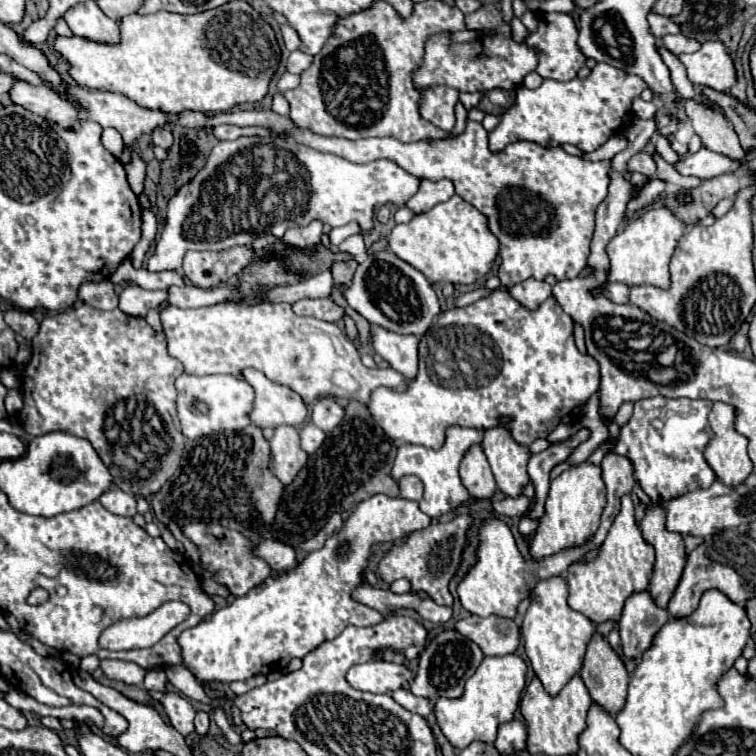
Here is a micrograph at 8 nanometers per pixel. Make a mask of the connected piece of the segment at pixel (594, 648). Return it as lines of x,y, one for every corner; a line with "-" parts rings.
597,631
587,643
581,677
591,693
591,699
603,705
611,715
615,715
623,707
623,697
627,697
629,673
621,657
611,649
609,641

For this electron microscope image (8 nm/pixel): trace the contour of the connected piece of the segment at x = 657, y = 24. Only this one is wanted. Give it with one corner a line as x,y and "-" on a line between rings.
649,13
649,25
651,25
651,31
655,33
655,37
663,37
667,33
679,33
679,27
669,19
669,17
663,17
663,15
657,15
657,13

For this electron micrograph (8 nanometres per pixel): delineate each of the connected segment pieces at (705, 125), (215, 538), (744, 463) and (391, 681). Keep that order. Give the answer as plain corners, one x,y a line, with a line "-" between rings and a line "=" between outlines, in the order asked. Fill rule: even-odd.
687,109
687,117
691,119
695,133
701,137
703,147
739,161
741,165
747,163
735,129
723,121
723,117
715,117
715,113
703,113
703,109
=
191,523
191,525
183,527
183,535
193,545
197,545
203,569
207,569
213,575
213,579
219,585
227,587
231,591
231,595
235,595
235,597
247,593
249,589
253,589
255,585
263,583
271,575
271,567
267,565
267,561
253,553
255,541
245,537
239,531
233,531
233,529
227,529
227,527
221,527
221,525
-
219,561
221,561
221,569
219,569
=
713,403
709,413
709,423
713,429
713,439
707,443
703,455
717,479
729,487
741,485
753,471
751,459
747,455
747,439
739,437
733,427
735,409
727,403
=
367,661
361,665
353,665
345,679
349,681
351,687
359,691
369,691
369,693
389,693
403,683
407,685
411,679
411,673
405,665
395,665
387,661

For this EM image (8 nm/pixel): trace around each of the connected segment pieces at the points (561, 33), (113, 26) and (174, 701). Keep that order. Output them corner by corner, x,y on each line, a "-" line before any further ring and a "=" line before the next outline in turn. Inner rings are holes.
545,13
539,19
539,29
527,37
527,45
541,51
537,73
543,79
555,79
555,81
571,81
577,77
577,71
585,65
587,57
581,53
577,45
577,25
567,13
=
97,1
77,3
63,17
69,29
79,37
87,37
91,41
111,41
111,43
119,41
117,21
109,19
101,11
=
149,691
149,695
163,705
171,725
181,735
189,735
193,731
195,709
193,709
193,705
187,697
183,697
179,693
173,693
173,691

